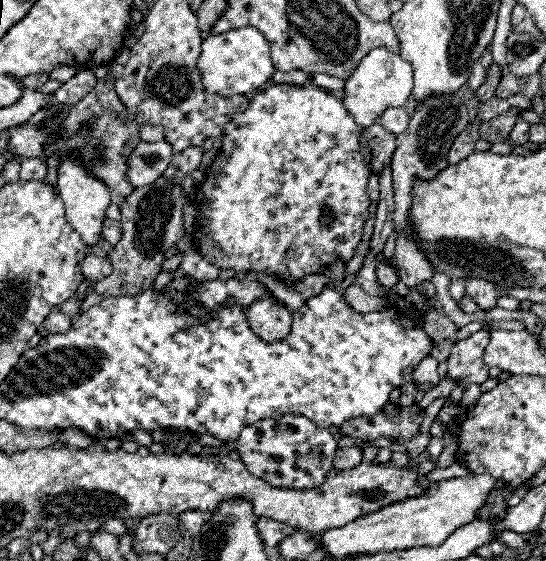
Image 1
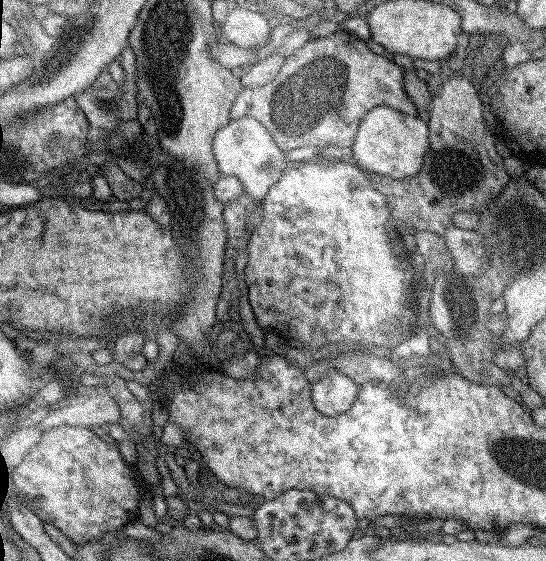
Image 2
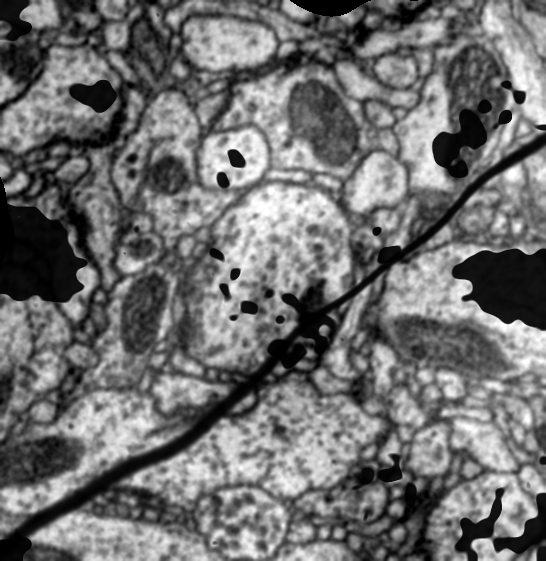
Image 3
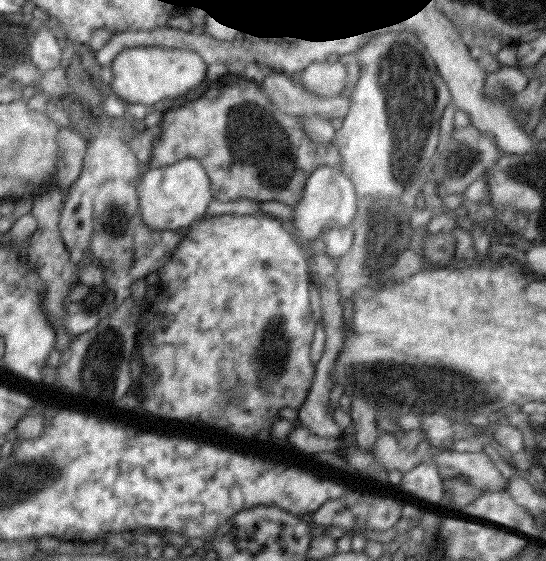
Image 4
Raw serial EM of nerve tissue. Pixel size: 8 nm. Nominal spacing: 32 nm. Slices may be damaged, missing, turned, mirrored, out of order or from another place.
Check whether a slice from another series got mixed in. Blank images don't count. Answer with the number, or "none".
none

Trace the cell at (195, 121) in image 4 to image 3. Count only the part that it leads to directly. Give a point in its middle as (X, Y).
(285, 104)

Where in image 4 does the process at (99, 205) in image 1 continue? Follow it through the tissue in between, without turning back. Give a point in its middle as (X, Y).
(3, 294)

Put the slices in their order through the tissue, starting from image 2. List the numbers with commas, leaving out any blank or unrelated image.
2, 1, 3, 4

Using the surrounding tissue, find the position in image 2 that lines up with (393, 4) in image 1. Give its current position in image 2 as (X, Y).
(240, 71)

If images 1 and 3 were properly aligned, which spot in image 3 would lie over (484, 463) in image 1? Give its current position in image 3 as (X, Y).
(446, 556)

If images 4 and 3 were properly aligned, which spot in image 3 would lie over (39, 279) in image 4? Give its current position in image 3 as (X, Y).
(86, 218)

